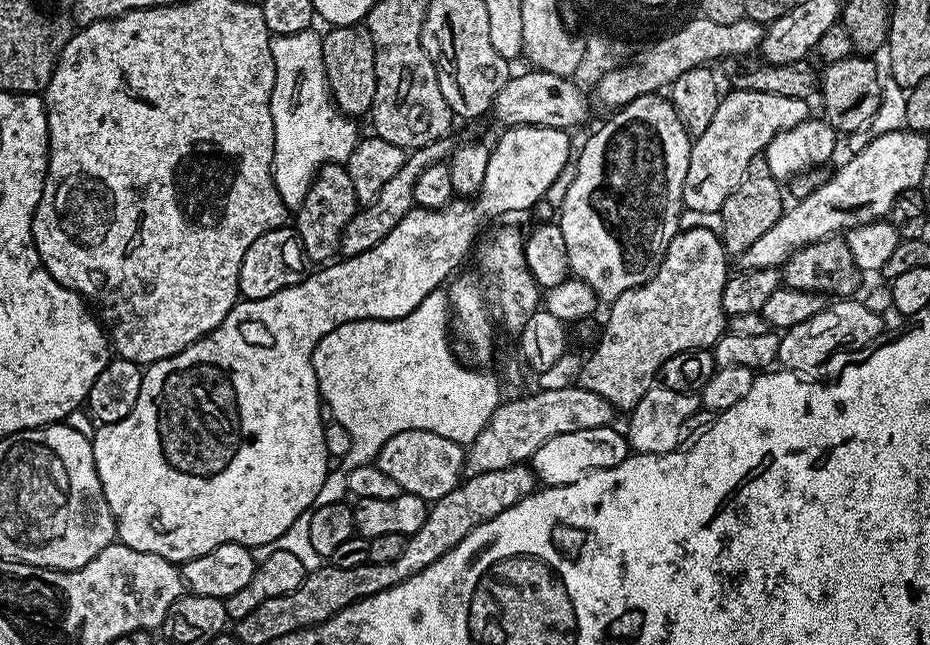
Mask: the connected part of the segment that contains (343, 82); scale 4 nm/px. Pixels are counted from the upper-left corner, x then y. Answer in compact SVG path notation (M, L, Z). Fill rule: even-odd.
M360 24L332 26L323 33L322 58L328 79L328 90L337 108L349 118L371 113L376 89L374 42L367 27Z

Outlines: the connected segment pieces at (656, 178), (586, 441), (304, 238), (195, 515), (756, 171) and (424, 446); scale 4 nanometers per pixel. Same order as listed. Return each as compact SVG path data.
M664 94L634 98L634 102L630 102L625 108L615 109L609 116L612 117L585 142L584 149L581 152L579 149L574 160L576 166L574 182L570 182L570 190L566 190L566 198L558 210L558 216L560 216L558 223L562 230L562 238L566 238L566 258L568 259L569 273L575 279L586 282L586 286L590 286L596 291L597 297L601 301L605 300L605 302L616 300L618 294L648 281L658 270L670 242L680 231L678 218L684 208L684 183L686 182L686 170L690 166L690 150L693 142L693 137L689 136L688 131L682 126L682 118L678 118L671 99Z
M605 426L594 430L570 430L570 434L554 434L554 438L546 438L542 446L532 456L530 467L536 473L541 485L573 484L588 472L597 472L613 468L622 463L630 454L628 437L616 426Z
M322 165L317 170L315 178L312 179L312 185L306 198L294 212L294 216L296 216L294 231L300 237L305 257L313 265L327 265L339 253L342 230L346 230L346 222L350 222L350 218L354 218L356 211L358 211L358 203L354 182L351 181L345 165Z
M518 126L517 128L505 127L504 133L500 136L500 141L495 145L494 143L490 148L490 166L486 166L486 182L480 187L480 191L476 193L473 200L468 198L456 198L446 208L418 208L413 206L411 210L406 214L406 218L402 218L402 222L398 222L398 226L394 226L394 230L390 230L390 234L386 234L386 238L382 238L382 242L378 242L378 246L374 246L370 250L366 250L362 254L357 256L346 256L337 259L335 262L329 263L327 266L321 267L319 270L313 271L311 274L305 275L301 284L295 284L289 288L283 288L278 290L278 294L270 294L270 298L258 298L257 300L241 299L237 304L232 307L230 314L226 314L226 318L220 323L210 334L206 334L198 342L194 342L190 346L186 346L186 350L182 350L178 354L174 354L170 358L165 360L159 360L153 364L147 365L143 369L144 377L142 378L142 390L138 390L138 402L134 402L134 410L130 410L130 414L126 414L126 418L122 418L122 422L117 424L102 424L95 430L96 436L91 437L92 449L94 450L94 466L98 470L98 482L102 482L102 494L106 494L106 502L110 506L110 514L114 514L114 522L116 523L116 535L119 543L130 546L134 550L139 552L145 552L146 554L158 554L162 558L171 560L173 562L183 562L190 558L198 558L202 554L210 554L218 546L223 544L245 544L247 548L253 549L258 546L262 546L266 542L274 542L278 538L282 538L282 534L286 534L286 530L290 530L290 526L296 524L296 519L305 515L314 505L314 497L318 495L318 490L322 490L322 482L326 482L328 477L327 458L328 447L326 446L326 438L324 437L324 427L322 426L322 414L320 413L320 405L322 403L320 399L320 387L316 381L316 371L312 365L312 355L314 350L318 346L320 339L326 334L330 334L330 330L334 330L338 326L342 326L346 322L351 320L358 320L361 318L383 318L386 320L397 320L402 318L406 314L410 314L414 309L422 302L422 298L426 298L426 294L430 294L434 289L441 287L445 282L461 267L460 263L464 259L469 259L470 250L468 254L468 247L472 244L472 239L476 236L476 231L480 228L480 223L483 222L487 216L496 216L499 212L524 212L527 208L535 206L539 200L543 201L547 197L550 186L554 183L554 178L558 178L558 174L562 174L562 170L566 165L570 163L574 156L574 148L572 152L572 140L567 131L562 128L543 128L542 126Z
M761 154L750 162L750 166L746 166L746 174L742 178L742 182L738 182L738 186L730 194L730 198L726 198L726 202L722 202L719 214L721 216L721 228L719 237L724 242L724 251L729 257L738 258L746 250L750 250L751 244L762 238L762 234L766 234L766 230L770 230L770 226L774 226L774 222L778 222L778 218L786 211L786 203L784 204L784 196L780 193L782 188L781 181L774 178L774 174L770 174L770 166L766 166L766 158Z
M406 430L402 434L394 434L394 438L382 446L374 463L378 470L400 484L401 493L435 502L450 494L450 490L454 490L460 483L466 470L466 448L430 430Z

